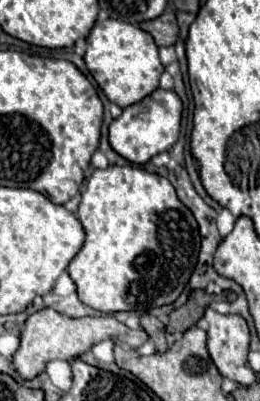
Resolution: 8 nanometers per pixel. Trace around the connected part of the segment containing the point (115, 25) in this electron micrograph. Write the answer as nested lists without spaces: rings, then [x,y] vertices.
[[[118,19],[96,21],[90,35],[86,37],[88,49],[84,55],[86,67],[98,87],[104,91],[108,101],[120,105],[122,109],[142,101],[154,89],[158,89],[158,79],[164,71],[158,59],[158,47],[150,33],[142,31],[136,25],[122,23]]]

